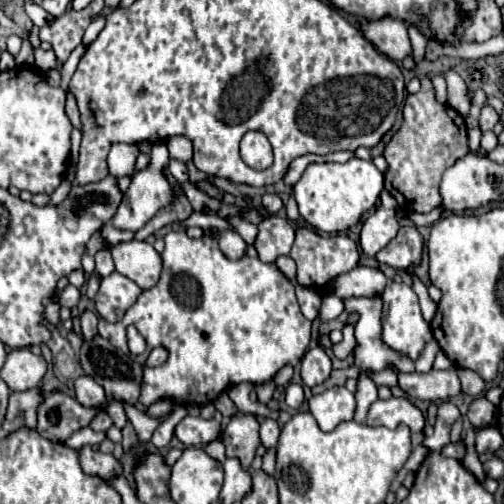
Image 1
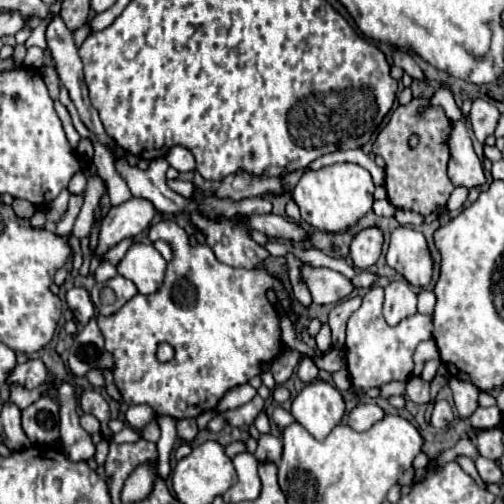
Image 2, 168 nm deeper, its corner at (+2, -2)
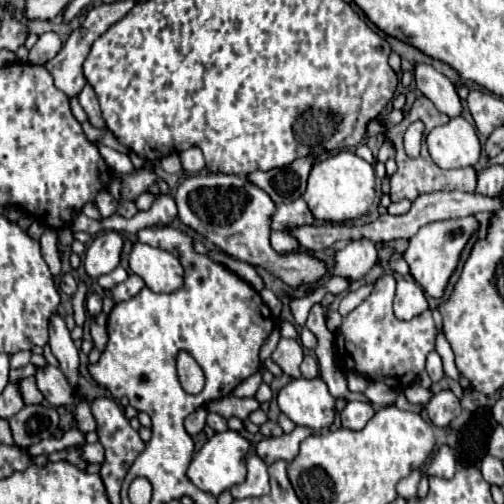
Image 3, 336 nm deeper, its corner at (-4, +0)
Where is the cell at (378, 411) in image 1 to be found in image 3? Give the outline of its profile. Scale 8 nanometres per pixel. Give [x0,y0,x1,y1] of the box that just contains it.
[341,402,375,430]

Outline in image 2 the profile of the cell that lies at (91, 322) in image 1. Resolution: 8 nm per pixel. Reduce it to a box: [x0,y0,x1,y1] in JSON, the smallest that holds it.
[67,288,95,326]

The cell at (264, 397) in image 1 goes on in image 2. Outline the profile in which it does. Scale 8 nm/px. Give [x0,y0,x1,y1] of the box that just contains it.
[223,396,263,426]

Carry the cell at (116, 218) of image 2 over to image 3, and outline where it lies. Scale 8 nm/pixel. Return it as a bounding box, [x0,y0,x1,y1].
[85,232,123,280]

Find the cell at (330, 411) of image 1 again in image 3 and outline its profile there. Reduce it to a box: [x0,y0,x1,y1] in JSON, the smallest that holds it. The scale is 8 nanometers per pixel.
[277,378,335,430]

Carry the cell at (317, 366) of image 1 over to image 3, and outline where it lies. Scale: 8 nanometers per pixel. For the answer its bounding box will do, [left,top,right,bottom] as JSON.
[301,356,319,378]

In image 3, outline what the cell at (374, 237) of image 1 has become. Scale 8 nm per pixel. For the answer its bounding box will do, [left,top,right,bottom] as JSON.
[331,238,377,282]

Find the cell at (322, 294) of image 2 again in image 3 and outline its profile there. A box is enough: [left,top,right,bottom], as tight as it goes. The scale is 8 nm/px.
[175,174,327,288]

